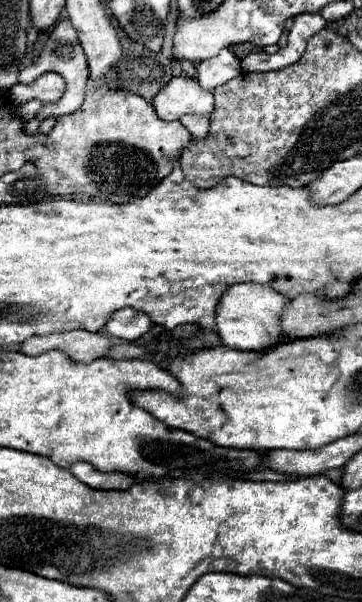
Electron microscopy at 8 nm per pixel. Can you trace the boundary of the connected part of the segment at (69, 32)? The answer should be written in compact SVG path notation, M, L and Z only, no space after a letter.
M68 18L60 20L48 34L48 40L44 44L44 50L40 54L40 58L32 64L32 66L26 66L20 70L20 82L32 82L34 78L38 78L40 74L44 72L58 72L64 80L66 80L66 94L54 102L54 104L48 104L48 108L40 108L40 112L36 114L38 120L46 120L50 116L58 118L58 116L64 116L64 114L72 114L76 112L82 102L84 102L84 90L86 90L86 84L88 84L88 78L90 78L90 72L88 72L88 62L86 62L86 56L84 56L84 50L80 46L80 40L78 40L78 34L72 26L72 22L68 22Z

